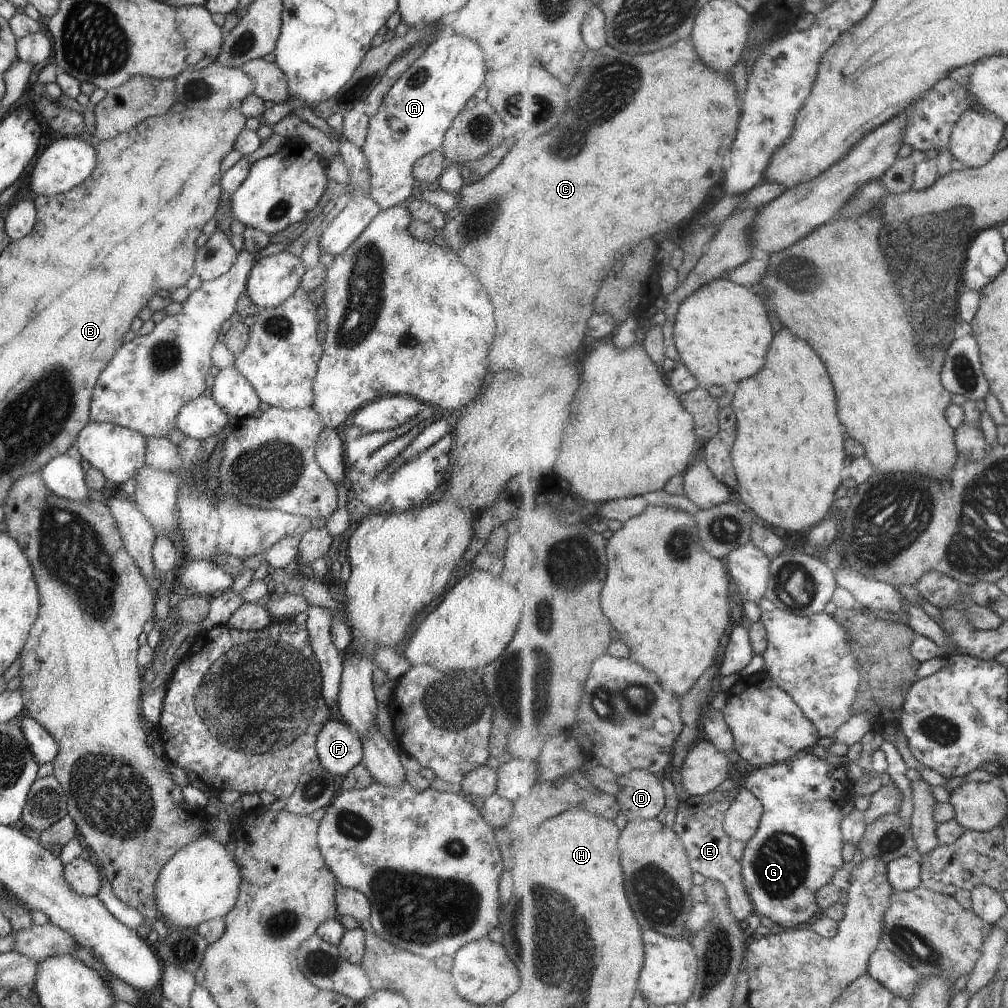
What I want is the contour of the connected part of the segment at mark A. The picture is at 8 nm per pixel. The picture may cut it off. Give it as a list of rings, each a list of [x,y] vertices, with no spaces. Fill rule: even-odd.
[[[449,31],[431,42],[391,84],[381,98],[377,112],[374,112],[373,118],[367,120],[365,140],[360,148],[371,176],[370,198],[381,210],[400,206],[409,196],[417,195],[417,183],[413,177],[415,160],[431,150],[440,149],[445,130],[449,128],[453,118],[465,108],[474,92],[482,86],[481,80],[485,72],[488,71],[485,69],[485,56],[481,48],[473,40]]]

